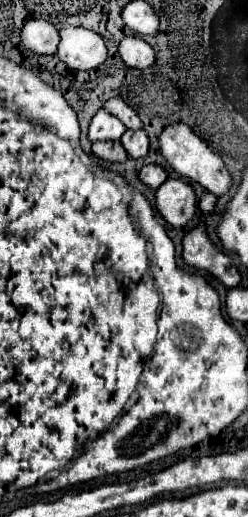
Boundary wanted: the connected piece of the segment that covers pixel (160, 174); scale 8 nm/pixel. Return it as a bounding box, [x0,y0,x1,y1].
[140,164,168,190]

